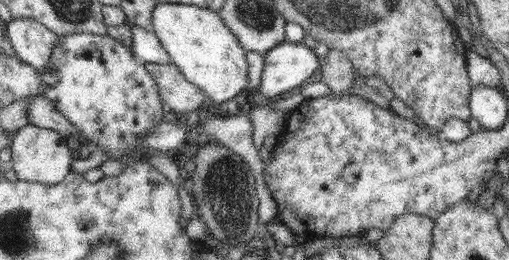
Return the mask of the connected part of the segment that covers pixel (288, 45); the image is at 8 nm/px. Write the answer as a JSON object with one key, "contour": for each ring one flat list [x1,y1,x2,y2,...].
{"contour":[[286,41,277,44,264,56,264,72,258,91,272,99,295,89,296,85,303,85,317,69,320,69,317,53,302,43]]}

